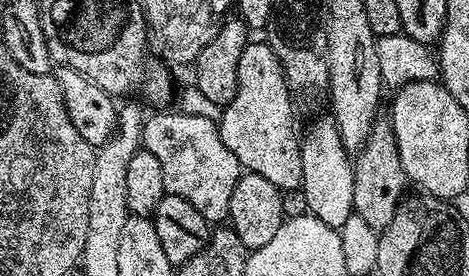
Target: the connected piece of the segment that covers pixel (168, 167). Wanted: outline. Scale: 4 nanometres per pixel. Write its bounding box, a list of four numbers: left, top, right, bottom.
[141,111,241,223]

